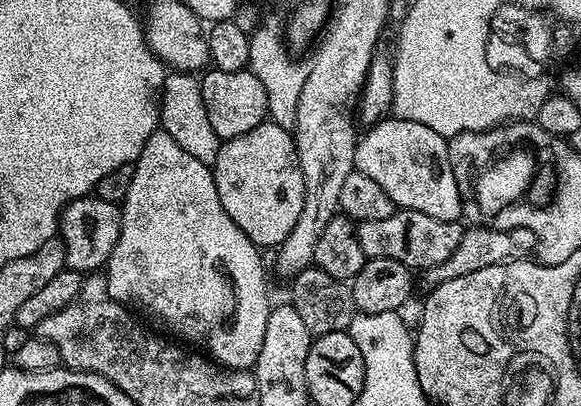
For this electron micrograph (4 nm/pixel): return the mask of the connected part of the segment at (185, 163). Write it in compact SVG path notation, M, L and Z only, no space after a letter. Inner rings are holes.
M159 128L147 140L147 144L143 144L141 155L137 157L132 170L133 179L130 180L129 187L125 190L125 202L120 203L119 244L111 252L109 261L103 270L103 277L111 296L116 302L128 304L130 307L142 306L147 313L162 318L175 333L182 334L189 342L194 342L197 345L194 347L200 348L208 357L221 363L222 366L228 366L231 370L249 370L256 366L259 348L263 348L263 332L267 332L267 316L271 309L269 290L265 287L265 266L261 263L262 251L245 235L243 228L239 228L239 224L235 224L235 220L231 220L231 216L227 216L227 208L223 208L223 204L219 204L219 192L213 183L212 169L191 156L190 153L185 152L165 129Z

